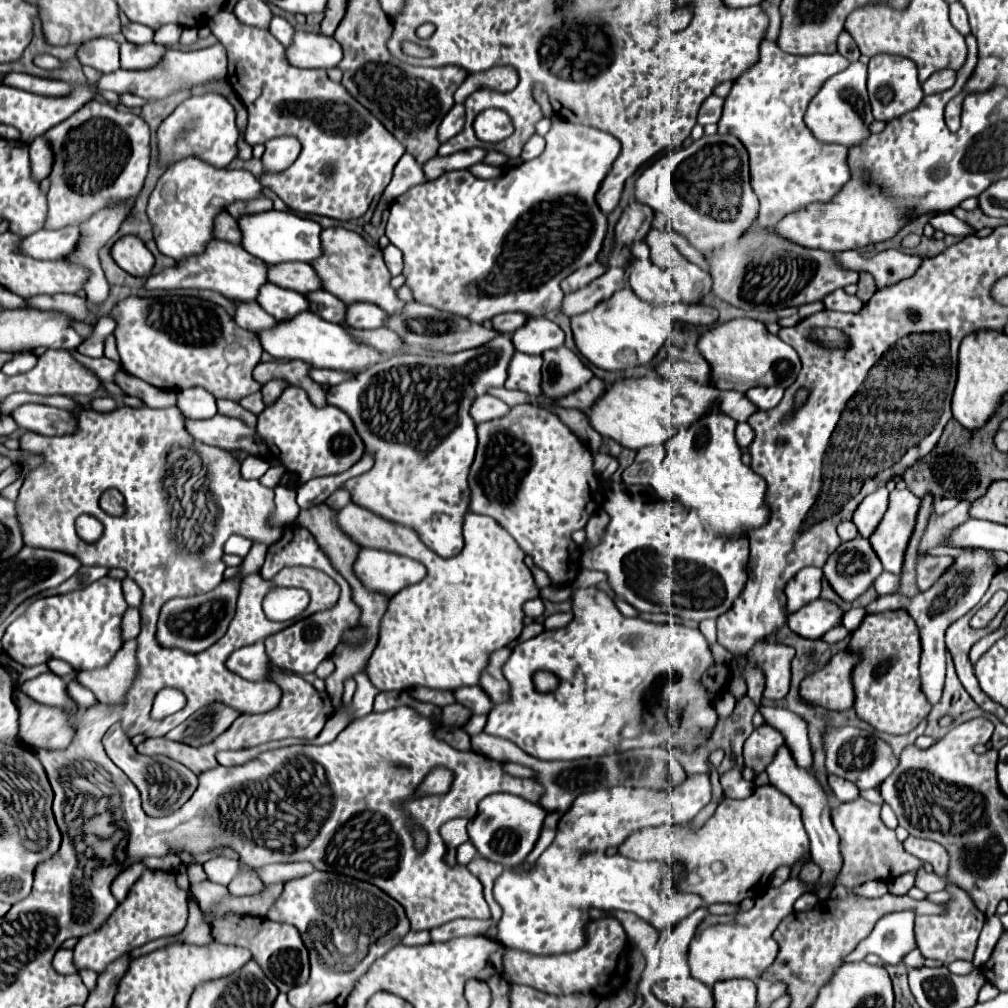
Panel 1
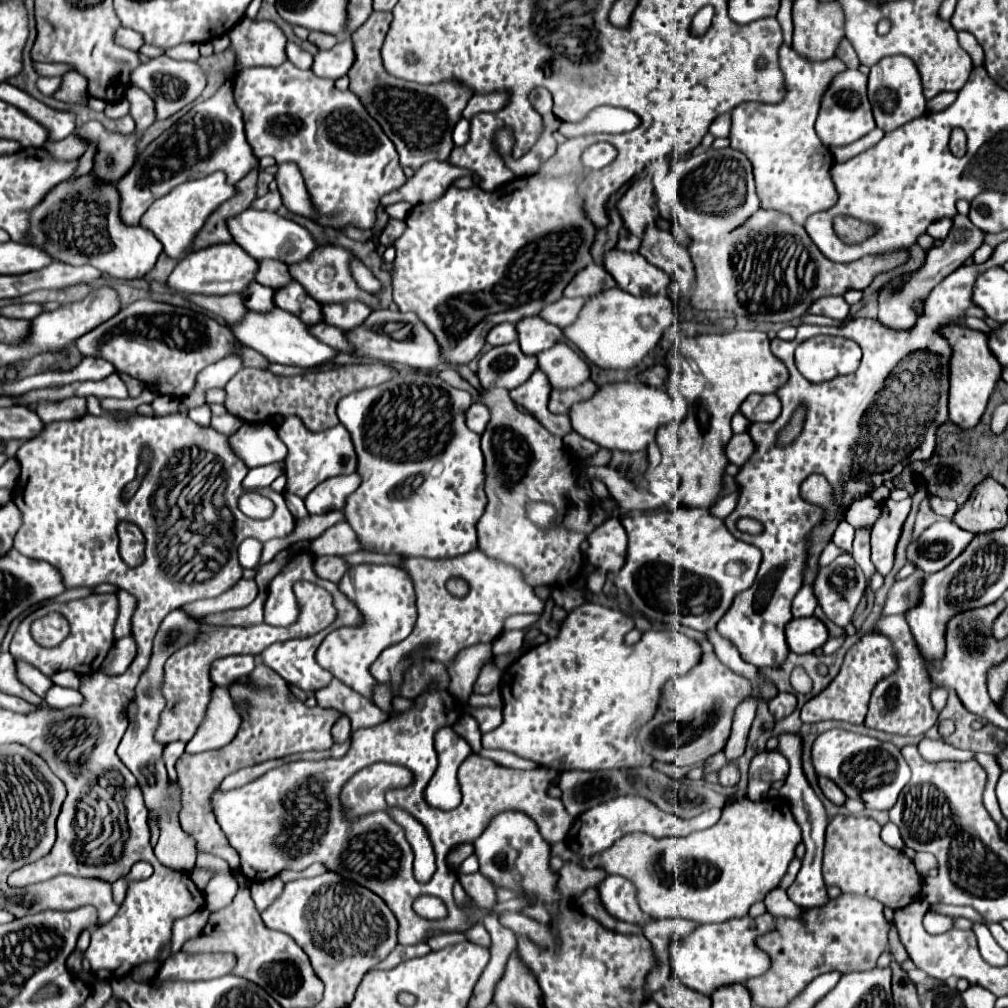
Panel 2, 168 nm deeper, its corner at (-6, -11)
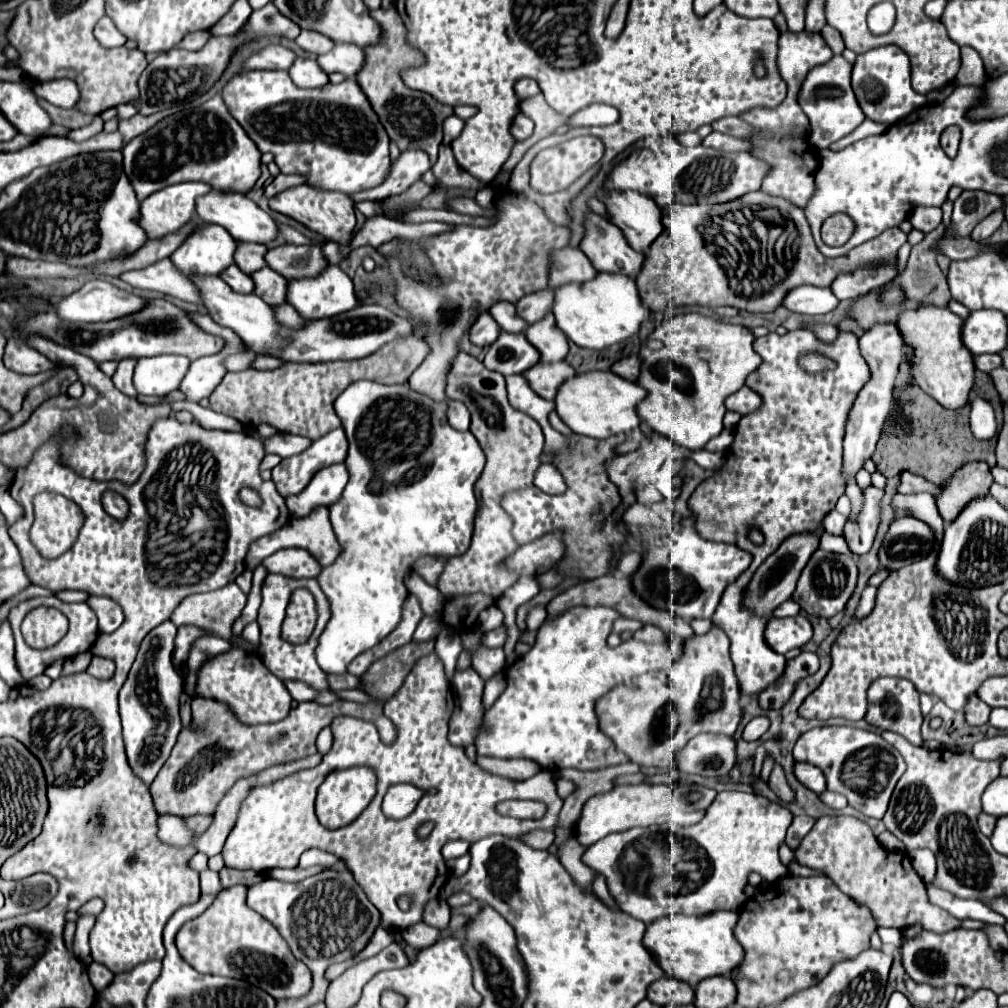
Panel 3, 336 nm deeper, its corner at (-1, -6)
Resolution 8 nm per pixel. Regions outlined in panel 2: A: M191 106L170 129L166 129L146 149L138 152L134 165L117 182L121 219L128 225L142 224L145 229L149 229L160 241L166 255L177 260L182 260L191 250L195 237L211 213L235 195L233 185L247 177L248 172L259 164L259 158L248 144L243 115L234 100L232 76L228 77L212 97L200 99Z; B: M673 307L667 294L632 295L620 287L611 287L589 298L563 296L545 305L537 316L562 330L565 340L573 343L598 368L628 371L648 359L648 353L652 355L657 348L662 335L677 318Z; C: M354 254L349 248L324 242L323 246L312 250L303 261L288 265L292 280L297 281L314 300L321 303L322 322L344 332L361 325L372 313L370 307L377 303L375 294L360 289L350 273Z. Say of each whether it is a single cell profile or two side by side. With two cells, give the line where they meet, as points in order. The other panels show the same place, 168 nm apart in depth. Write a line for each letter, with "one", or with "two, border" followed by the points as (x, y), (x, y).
A: two, border (232, 185), (220, 171), (203, 177), (185, 180), (160, 196), (141, 216), (140, 223)
B: two, border (587, 298), (574, 320), (562, 330)
C: two, border (321, 304), (342, 302), (344, 300), (361, 300), (370, 306)

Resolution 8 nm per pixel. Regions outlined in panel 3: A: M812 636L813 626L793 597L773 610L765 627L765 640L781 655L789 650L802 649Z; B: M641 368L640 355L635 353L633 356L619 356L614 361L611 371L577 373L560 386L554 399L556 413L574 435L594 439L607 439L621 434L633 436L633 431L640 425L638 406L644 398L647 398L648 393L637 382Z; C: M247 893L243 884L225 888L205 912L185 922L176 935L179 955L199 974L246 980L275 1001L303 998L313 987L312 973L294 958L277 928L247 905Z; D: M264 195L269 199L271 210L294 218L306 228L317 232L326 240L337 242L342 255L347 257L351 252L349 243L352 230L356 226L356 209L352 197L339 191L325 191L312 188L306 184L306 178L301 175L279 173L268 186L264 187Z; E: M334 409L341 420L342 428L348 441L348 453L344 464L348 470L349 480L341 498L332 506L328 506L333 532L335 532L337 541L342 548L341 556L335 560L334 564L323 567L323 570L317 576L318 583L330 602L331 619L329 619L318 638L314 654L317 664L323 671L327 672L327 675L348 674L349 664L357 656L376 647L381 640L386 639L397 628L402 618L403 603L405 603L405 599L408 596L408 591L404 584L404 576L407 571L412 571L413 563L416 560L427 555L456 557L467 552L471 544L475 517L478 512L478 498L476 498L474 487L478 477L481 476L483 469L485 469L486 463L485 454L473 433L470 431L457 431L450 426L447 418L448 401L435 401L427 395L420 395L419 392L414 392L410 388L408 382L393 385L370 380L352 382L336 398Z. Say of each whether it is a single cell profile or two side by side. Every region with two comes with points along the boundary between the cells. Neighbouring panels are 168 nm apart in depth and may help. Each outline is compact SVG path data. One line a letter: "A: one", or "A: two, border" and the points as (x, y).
A: two, border (802, 613), (800, 612), (793, 616), (772, 617)
B: two, border (611, 371), (624, 377), (636, 382)
C: one
D: two, border (305, 184), (298, 183), (286, 187), (269, 199)
E: one

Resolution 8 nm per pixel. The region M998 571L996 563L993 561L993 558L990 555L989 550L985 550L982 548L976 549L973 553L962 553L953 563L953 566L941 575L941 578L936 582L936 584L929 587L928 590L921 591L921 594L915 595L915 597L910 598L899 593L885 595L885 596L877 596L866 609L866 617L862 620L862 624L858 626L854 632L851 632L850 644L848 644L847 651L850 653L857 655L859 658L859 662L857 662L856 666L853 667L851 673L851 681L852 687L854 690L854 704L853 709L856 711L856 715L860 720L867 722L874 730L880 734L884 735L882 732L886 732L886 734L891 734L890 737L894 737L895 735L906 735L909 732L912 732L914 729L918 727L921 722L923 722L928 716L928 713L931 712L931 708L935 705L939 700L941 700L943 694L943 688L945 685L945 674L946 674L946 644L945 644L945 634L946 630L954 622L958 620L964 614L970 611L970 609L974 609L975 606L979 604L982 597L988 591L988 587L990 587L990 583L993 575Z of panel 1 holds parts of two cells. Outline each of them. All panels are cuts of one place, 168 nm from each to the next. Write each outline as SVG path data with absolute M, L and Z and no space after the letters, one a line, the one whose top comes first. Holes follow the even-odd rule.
M976 549L973 553L962 553L953 563L953 566L941 575L936 584L921 594L910 598L899 593L877 596L865 607L867 614L880 613L896 609L906 609L912 615L920 631L922 644L922 655L919 662L919 676L921 690L930 704L935 705L941 700L945 685L946 674L946 630L964 614L974 609L982 597L988 591L993 575L998 571L996 563L990 555L989 550Z
M896 609L880 613L867 614L856 630L851 632L850 644L847 651L857 655L859 662L853 667L851 673L854 690L853 709L860 720L867 722L874 730L884 735L906 735L912 732L923 722L933 707L921 690L919 676L919 662L922 655L920 631L912 615L906 609Z

